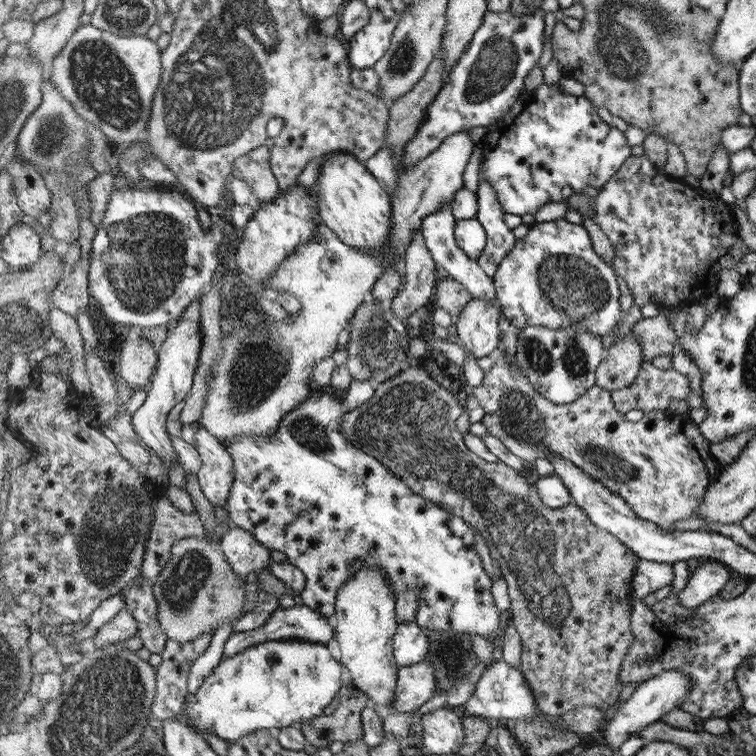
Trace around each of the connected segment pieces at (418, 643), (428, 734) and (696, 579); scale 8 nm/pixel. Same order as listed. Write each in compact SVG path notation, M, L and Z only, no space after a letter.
M412 622L397 625L396 636L393 637L393 655L399 667L417 665L428 654L428 638Z
M451 708L432 710L420 718L424 755L457 755L464 745L464 719Z
M712 561L698 565L685 588L677 594L679 603L696 609L710 597L723 592L724 586L730 580L730 572L731 569L722 562Z

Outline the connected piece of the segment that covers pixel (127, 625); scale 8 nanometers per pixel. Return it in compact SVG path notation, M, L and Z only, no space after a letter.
M124 608L110 622L100 627L94 636L94 642L99 648L107 648L117 643L124 643L139 634L140 622Z

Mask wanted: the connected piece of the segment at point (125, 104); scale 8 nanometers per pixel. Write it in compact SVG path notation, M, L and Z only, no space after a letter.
M90 23L81 25L76 31L66 48L52 62L49 75L66 98L74 103L78 112L86 120L97 124L111 142L121 145L124 142L144 141L151 136L149 122L152 120L155 100L163 81L163 51L158 42L147 35L120 36Z

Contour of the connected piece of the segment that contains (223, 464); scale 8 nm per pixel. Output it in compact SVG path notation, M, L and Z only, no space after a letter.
M204 427L196 433L196 446L204 459L203 469L197 475L203 492L214 506L225 508L236 480L233 457L228 447Z

